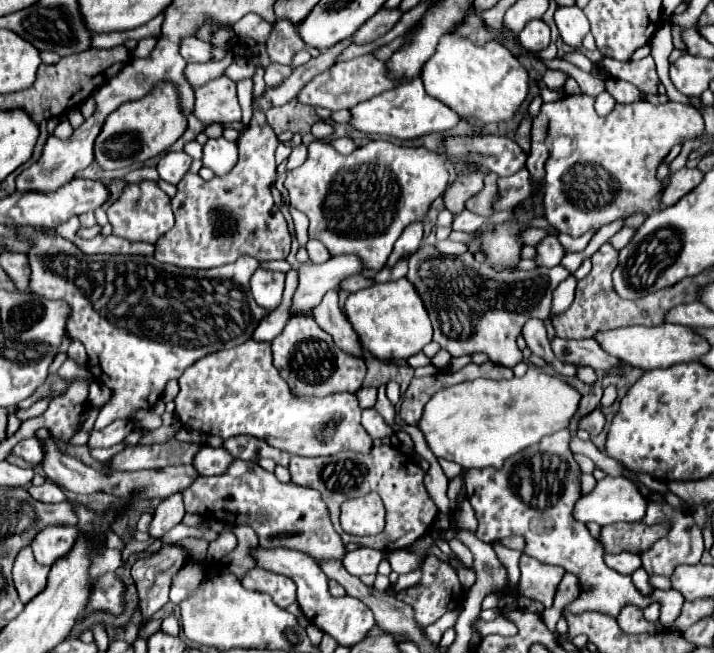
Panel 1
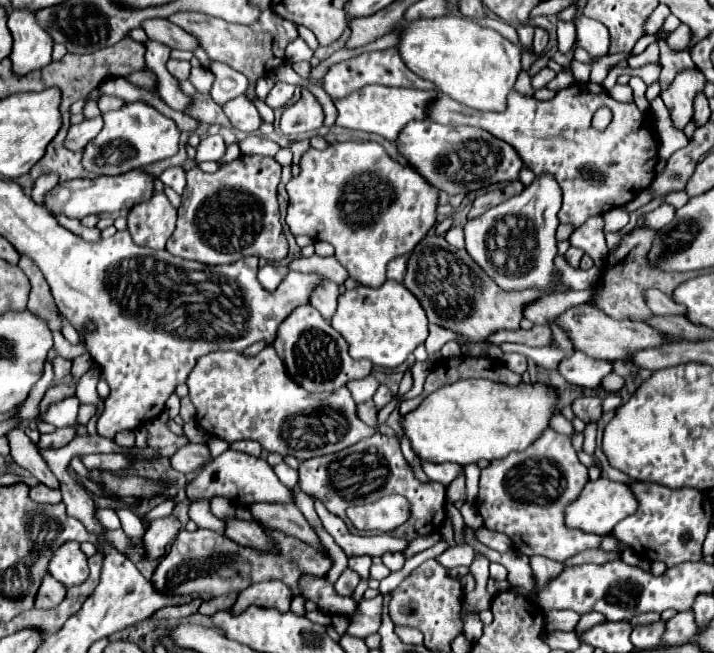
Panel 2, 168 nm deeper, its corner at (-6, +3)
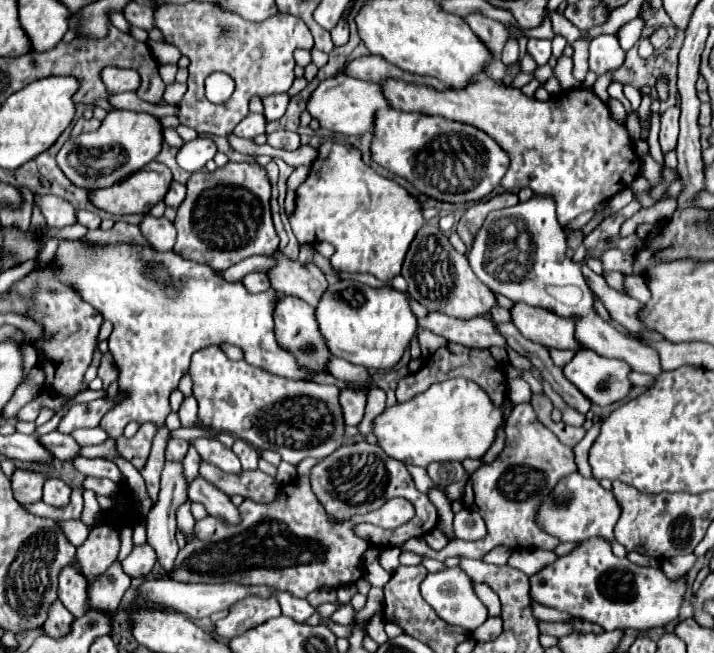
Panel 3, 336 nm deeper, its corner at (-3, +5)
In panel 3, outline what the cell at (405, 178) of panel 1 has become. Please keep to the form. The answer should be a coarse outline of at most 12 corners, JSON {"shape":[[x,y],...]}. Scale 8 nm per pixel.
{"shape":[[324,142],[296,190],[298,242],[390,282],[422,204],[350,144]]}

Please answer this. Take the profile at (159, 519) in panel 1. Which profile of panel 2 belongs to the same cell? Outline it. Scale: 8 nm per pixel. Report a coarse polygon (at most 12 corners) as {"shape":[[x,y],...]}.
{"shape":[[171,514],[153,520],[143,536],[145,560],[157,560],[179,532]]}

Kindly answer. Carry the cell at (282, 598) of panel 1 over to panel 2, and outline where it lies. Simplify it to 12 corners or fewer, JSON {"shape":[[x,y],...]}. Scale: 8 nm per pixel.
{"shape":[[259,582],[237,596],[233,612],[247,606],[287,612],[291,592],[283,582]]}

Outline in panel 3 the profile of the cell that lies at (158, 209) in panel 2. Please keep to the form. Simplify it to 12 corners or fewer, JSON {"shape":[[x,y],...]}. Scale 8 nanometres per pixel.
{"shape":[[144,214],[140,232],[160,252],[176,242],[174,224]]}

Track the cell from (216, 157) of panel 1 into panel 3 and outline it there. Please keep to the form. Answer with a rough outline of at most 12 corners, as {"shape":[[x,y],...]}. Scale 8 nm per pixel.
{"shape":[[198,136],[178,150],[178,166],[198,172],[216,154],[208,136]]}

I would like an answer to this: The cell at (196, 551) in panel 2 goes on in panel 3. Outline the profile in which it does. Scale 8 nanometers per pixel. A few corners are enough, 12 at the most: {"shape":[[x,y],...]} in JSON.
{"shape":[[308,478],[240,526],[204,518],[168,578],[306,598],[362,576],[358,522],[398,528],[406,498],[330,524]]}

